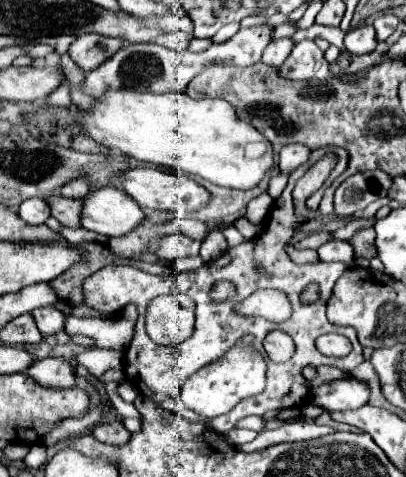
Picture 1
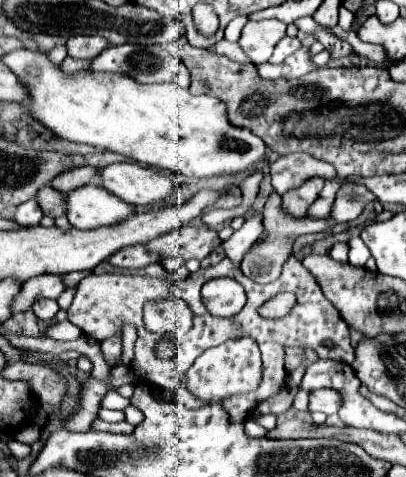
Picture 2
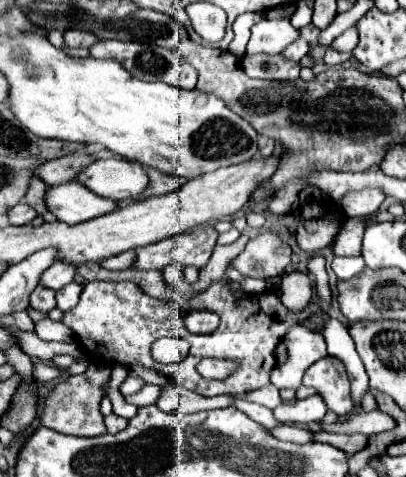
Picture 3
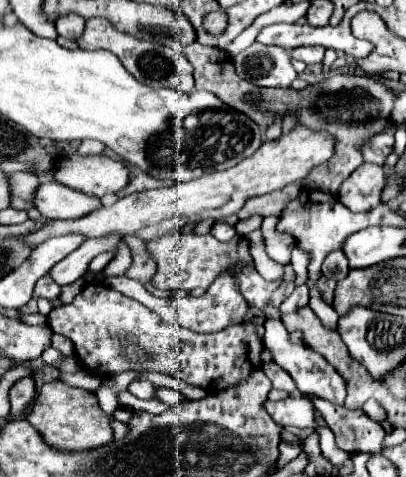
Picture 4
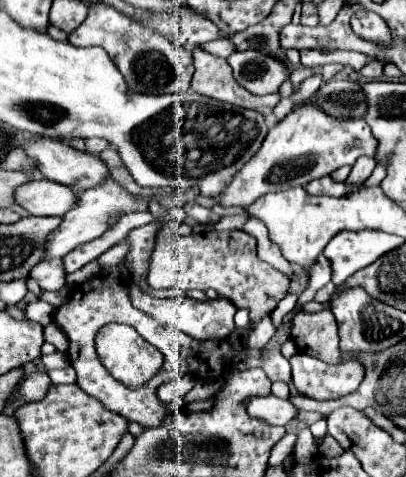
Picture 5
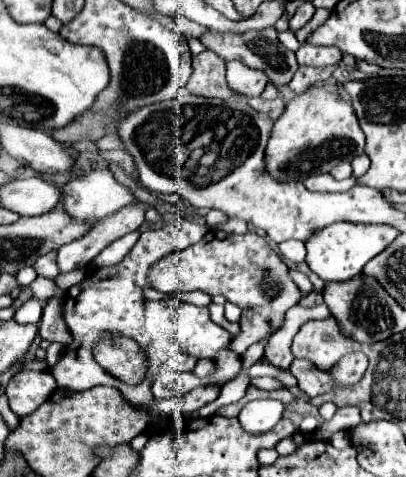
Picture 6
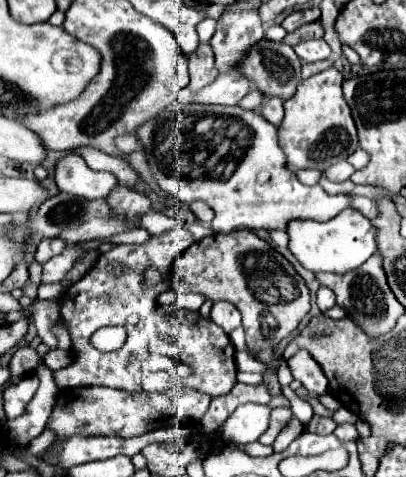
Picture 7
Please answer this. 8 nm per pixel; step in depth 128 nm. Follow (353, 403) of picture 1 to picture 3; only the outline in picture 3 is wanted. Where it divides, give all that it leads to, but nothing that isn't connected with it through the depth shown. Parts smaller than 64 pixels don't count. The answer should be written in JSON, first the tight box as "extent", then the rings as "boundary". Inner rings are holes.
{"extent":[274,396,326,424],"boundary":[[[310,396],[306,400],[290,400],[282,402],[274,408],[274,418],[282,424],[310,424],[320,422],[326,414],[326,404],[320,396]]]}

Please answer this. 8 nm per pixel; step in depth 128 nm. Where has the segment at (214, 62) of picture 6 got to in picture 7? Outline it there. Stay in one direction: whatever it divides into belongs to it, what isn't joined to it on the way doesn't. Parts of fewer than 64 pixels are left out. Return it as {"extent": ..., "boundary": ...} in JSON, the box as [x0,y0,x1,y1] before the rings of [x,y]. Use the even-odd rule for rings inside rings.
{"extent":[188,42,218,92],"boundary":[[[202,42],[198,46],[198,50],[188,56],[188,70],[190,70],[190,84],[188,84],[188,88],[192,92],[198,92],[200,88],[210,84],[218,76],[210,44]]]}

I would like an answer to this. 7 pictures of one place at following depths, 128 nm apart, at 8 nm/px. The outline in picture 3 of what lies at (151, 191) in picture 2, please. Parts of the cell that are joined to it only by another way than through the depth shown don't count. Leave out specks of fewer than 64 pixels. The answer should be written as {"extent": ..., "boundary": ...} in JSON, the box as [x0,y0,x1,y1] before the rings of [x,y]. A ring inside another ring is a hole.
{"extent":[76,158,148,202],"boundary":[[[110,158],[110,160],[94,160],[88,164],[78,176],[76,182],[92,188],[102,198],[110,198],[114,202],[136,198],[148,184],[148,176],[140,164]]]}

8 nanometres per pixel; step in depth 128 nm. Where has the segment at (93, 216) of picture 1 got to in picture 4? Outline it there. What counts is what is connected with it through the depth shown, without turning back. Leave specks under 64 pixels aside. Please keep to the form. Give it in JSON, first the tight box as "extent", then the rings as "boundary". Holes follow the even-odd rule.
{"extent":[34,180,100,218],"boundary":[[[54,180],[42,182],[34,192],[34,206],[38,212],[48,218],[80,218],[88,212],[100,208],[100,200],[94,196],[84,196],[84,192],[76,192],[64,184]]]}

